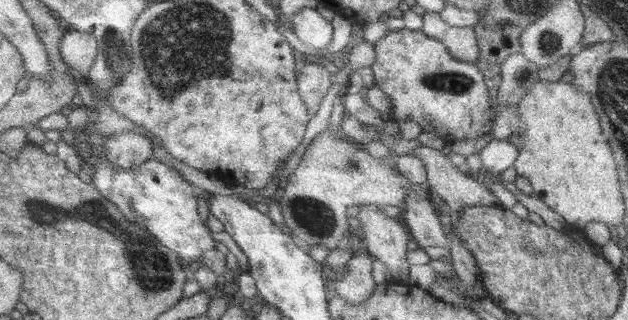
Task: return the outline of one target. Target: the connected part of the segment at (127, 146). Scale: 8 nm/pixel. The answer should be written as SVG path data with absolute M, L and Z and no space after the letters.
M139 132L115 133L107 140L107 157L123 169L150 162L156 154L156 145L149 136Z

